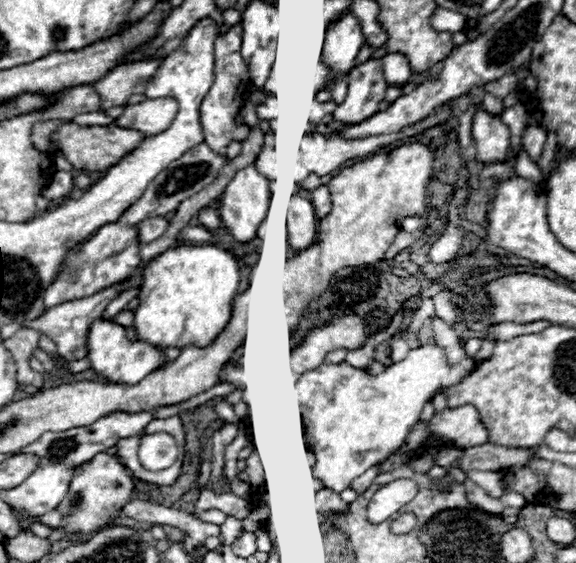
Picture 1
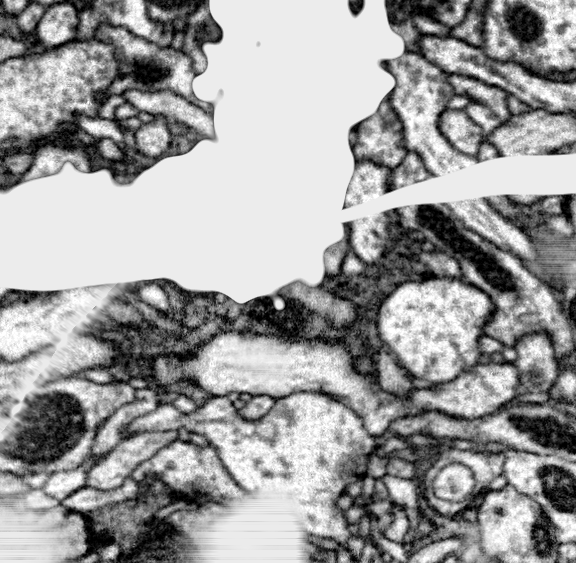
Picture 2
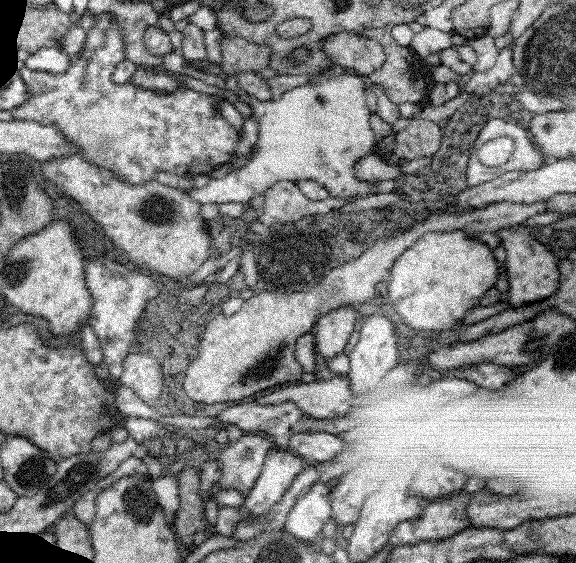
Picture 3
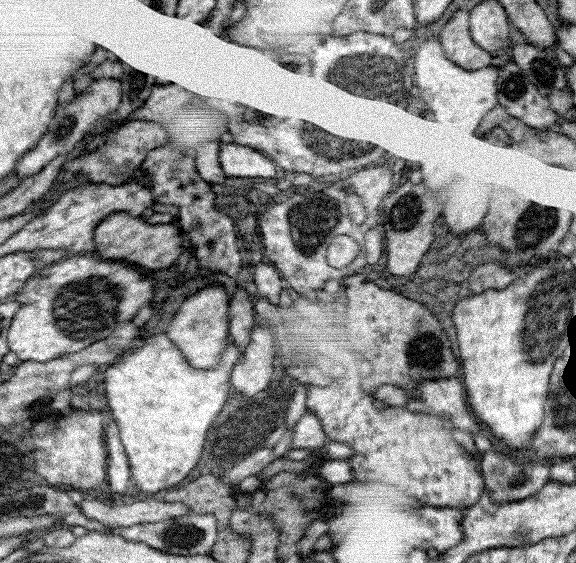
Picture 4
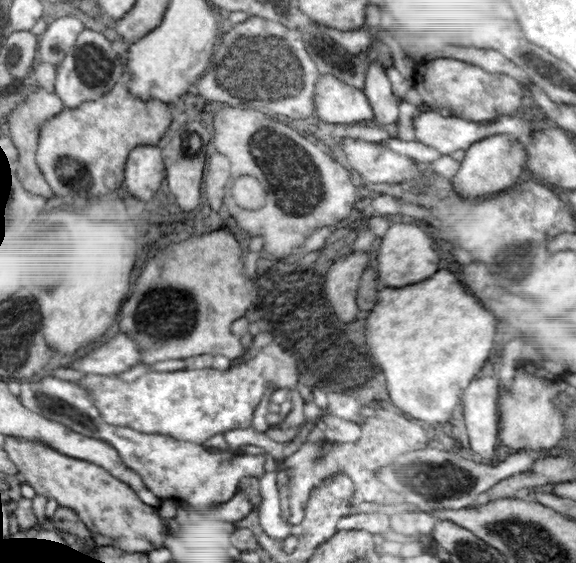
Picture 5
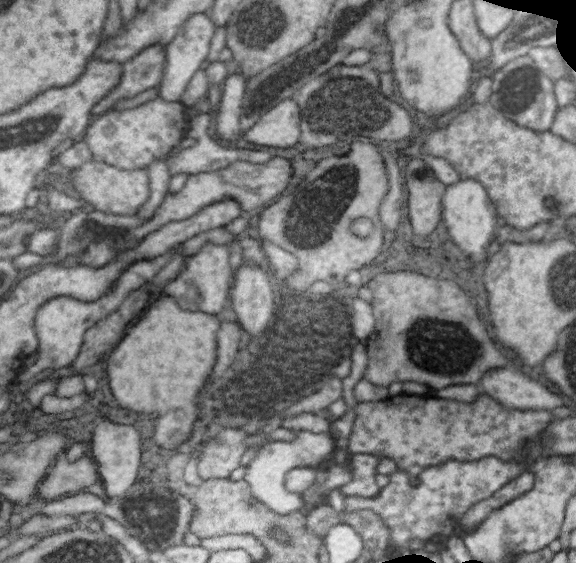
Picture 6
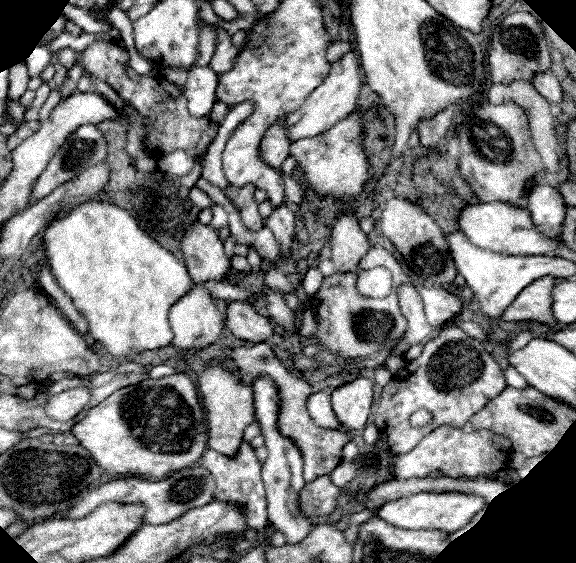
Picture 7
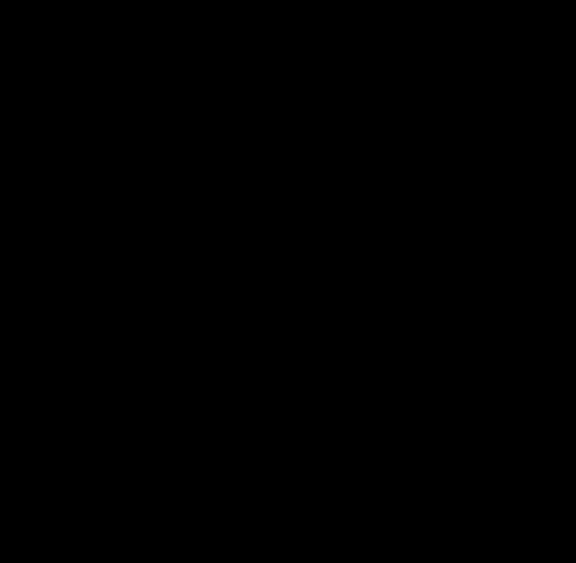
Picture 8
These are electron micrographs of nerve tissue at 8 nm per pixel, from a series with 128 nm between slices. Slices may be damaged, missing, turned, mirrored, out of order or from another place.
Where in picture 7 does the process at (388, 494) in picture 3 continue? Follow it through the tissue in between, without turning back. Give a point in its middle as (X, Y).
(450, 510)

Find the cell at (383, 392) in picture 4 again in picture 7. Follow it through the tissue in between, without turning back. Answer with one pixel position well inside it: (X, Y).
(274, 149)

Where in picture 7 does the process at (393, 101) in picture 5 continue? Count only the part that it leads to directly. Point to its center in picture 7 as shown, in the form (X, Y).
(319, 404)

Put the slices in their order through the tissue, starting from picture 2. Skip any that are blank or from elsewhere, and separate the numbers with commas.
2, 1, 3, 6, 5, 4, 7

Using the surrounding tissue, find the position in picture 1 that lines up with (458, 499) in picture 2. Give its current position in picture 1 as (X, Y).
(153, 470)

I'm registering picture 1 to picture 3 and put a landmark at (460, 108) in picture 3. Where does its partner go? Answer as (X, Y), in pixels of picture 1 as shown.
(201, 488)

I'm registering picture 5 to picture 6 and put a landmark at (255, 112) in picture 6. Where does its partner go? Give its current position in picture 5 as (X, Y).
(352, 79)

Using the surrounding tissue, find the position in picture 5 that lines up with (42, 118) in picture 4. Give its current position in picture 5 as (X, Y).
(547, 41)

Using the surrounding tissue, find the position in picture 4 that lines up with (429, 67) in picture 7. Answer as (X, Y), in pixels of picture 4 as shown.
(514, 343)

